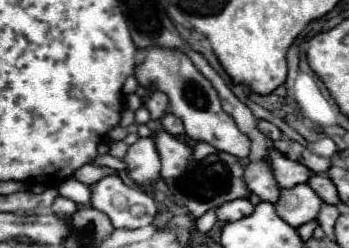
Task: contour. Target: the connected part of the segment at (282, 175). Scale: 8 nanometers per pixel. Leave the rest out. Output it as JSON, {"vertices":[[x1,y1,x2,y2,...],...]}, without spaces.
{"vertices":[[269,147,267,159,271,159,271,171,275,171,275,179,277,179,279,187,295,187,299,183,305,183,309,179,309,175,313,175,313,171,309,171,301,163,283,159,283,155,279,155,279,151,275,151,275,147]]}

